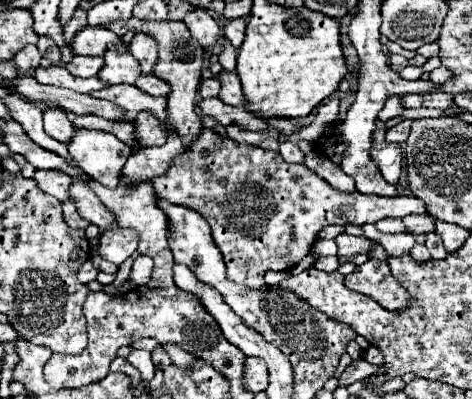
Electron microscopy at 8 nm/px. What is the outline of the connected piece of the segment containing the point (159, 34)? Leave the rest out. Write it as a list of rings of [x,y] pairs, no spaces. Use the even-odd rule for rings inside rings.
[[[172,20],[138,22],[136,30],[142,30],[142,32],[148,32],[150,36],[154,36],[154,40],[160,46],[158,62],[154,66],[154,74],[158,78],[170,82],[170,86],[172,86],[172,92],[168,94],[168,108],[166,108],[168,118],[170,118],[170,126],[174,126],[174,130],[178,130],[178,134],[182,134],[182,142],[184,142],[184,146],[188,146],[202,132],[200,130],[202,120],[196,114],[196,88],[200,84],[204,50],[202,50],[202,46],[198,46],[198,42],[194,42],[190,38],[190,32],[186,30],[184,22],[172,22]]]

